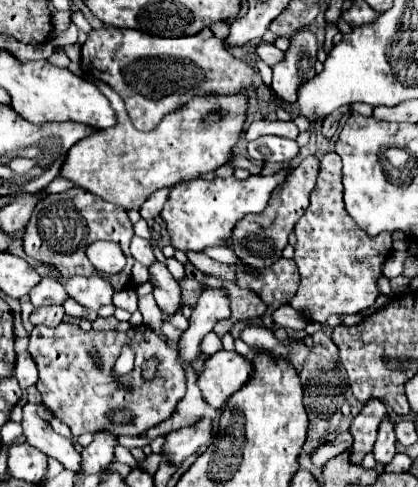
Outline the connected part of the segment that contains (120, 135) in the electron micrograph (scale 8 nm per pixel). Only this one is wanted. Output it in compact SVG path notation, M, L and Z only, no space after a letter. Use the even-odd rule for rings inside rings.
M92 76L89 80L110 101L117 116L117 125L101 130L101 133L93 137L81 139L77 145L73 145L59 175L75 183L77 187L91 191L93 195L99 195L105 201L123 207L125 211L139 209L147 201L147 197L161 187L173 187L183 179L195 179L199 173L215 171L217 167L227 163L231 147L237 143L237 137L243 129L249 107L247 95L243 93L227 97L195 97L181 111L165 115L153 131L141 133L133 127L121 97L109 85L95 77ZM215 109L223 113L223 119L217 125L203 127L201 117Z

